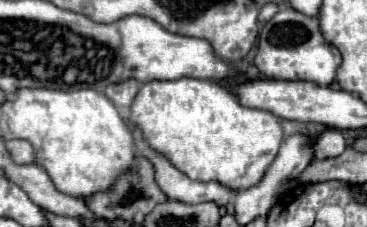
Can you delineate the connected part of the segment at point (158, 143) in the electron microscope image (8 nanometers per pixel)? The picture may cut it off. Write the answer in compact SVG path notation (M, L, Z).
M197 78L143 84L131 104L129 122L137 124L145 142L155 152L163 154L191 180L221 180L221 184L237 190L261 180L283 140L277 116L243 106L231 86Z

